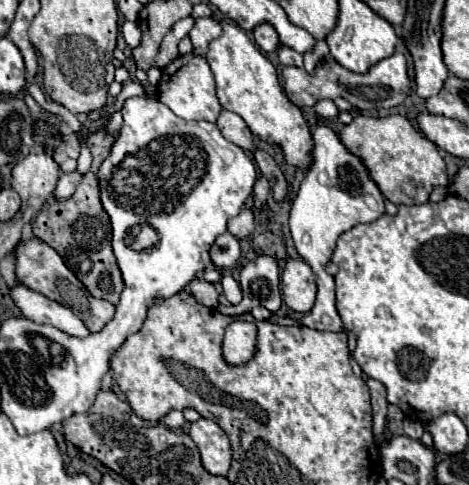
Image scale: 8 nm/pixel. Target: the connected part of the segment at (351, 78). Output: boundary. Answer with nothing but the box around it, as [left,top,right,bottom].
[282,53,412,111]

